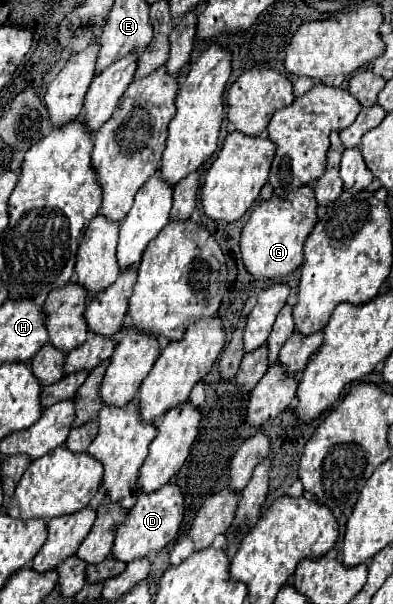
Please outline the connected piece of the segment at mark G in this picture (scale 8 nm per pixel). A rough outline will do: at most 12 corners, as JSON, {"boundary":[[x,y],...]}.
{"boundary":[[311,186],[261,200],[241,232],[255,278],[303,262],[317,224]]}

